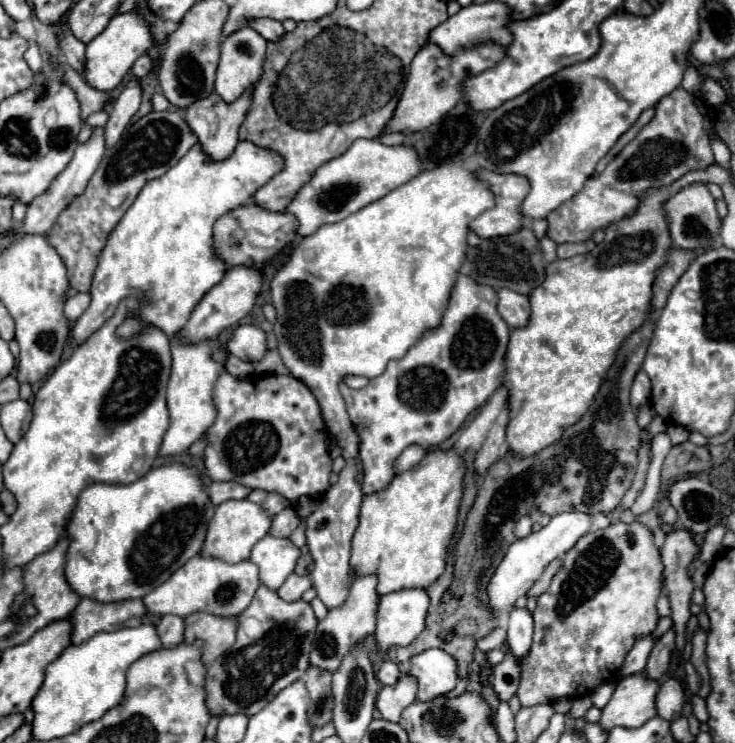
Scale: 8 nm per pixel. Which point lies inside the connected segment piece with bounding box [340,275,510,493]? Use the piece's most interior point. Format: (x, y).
(423, 398)

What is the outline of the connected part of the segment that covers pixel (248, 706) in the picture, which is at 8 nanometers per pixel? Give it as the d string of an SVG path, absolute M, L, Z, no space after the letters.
M260 585L254 601L238 615L238 637L232 649L218 657L208 667L208 709L212 715L246 713L256 715L266 707L284 687L304 677L310 667L308 655L314 645L318 619L310 603L282 601L274 589Z

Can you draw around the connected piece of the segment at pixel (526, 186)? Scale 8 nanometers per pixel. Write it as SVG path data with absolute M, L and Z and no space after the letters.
M478 171L480 179L486 179L496 195L496 207L484 211L476 217L470 229L480 237L504 237L522 229L524 215L520 213L520 205L530 191L530 181L516 173L490 173Z

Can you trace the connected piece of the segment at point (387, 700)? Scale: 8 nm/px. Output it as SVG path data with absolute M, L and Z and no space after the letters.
M402 673L398 677L398 683L384 685L380 689L376 699L376 709L384 719L398 723L402 711L416 701L416 691L418 691L418 681L414 681L410 673Z

